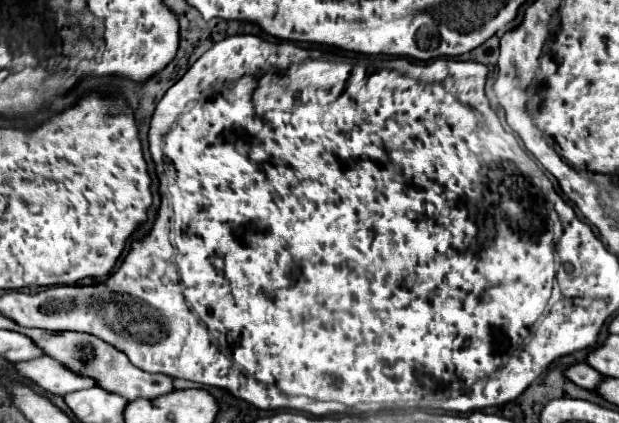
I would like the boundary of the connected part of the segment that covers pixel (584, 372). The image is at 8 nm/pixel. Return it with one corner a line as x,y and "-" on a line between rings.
574,363
564,371
566,379
572,381
578,387
584,389
594,389
598,385
598,381
602,381
602,375
596,369
590,369
590,365
586,363

